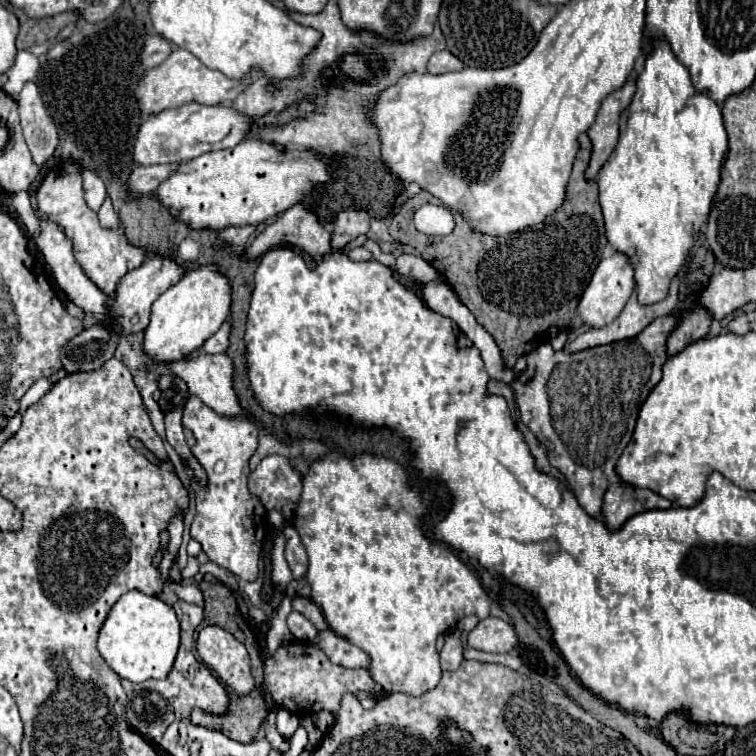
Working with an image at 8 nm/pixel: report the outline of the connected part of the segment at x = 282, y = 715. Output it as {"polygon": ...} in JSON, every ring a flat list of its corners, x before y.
{"polygon":[[281,708,281,710,277,712,277,730,279,730,279,734,283,734,285,738,289,738,297,728,299,728,297,716]]}

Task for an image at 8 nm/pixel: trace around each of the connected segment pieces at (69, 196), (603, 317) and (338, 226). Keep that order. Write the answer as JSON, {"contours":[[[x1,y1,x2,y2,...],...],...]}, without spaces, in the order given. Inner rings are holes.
{"contours":[[[59,164,55,166,43,180,43,184,37,190,37,206,43,214,43,218,57,222,67,238,71,238,75,246,75,260,79,266,83,266,83,272,91,282,103,290,113,294,117,282,133,268,139,268,143,264,145,252,141,248,135,248,127,244,125,234,117,230,103,230,99,226,97,214,85,204,83,200,83,188,81,188,81,168,77,164],[51,172,67,172,59,176,51,176]],[[615,252,613,256,603,258,599,262,599,266,595,268,595,274,593,274,587,290,583,290,583,298,579,298,579,310,577,312,583,320,583,324,587,324,591,328,603,328,603,326,611,324,621,314,633,288,635,288,633,268,631,268,627,256,621,252]],[[343,210,335,220,333,248,341,248,361,234,367,234,371,216,365,210]]]}

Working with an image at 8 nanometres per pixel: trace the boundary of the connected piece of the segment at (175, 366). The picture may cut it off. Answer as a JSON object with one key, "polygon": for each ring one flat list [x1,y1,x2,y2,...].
{"polygon":[[205,354,205,356,189,356,177,362,167,364,179,378,183,378,189,386,189,392,201,398,209,408,225,416,245,416,245,410,239,406,239,400,233,390,233,364,227,354]]}

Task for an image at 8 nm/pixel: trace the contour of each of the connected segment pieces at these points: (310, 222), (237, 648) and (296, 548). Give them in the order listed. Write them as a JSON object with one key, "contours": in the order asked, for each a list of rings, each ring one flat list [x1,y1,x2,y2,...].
{"contours":[[[295,204,295,206,291,206,291,208,285,210,273,224,269,224,261,234,257,234,257,238,247,246,245,256,247,256,249,260,257,260,257,258,261,258,267,250,279,248,279,246,287,246,287,248,295,246,295,248,305,250,305,252,311,254,311,256,321,256,321,254,327,254,327,252,333,250,333,248,331,248,331,234,319,224,317,216,315,216,305,204]],[[205,626,199,630,197,652,205,666,211,668,239,696,247,696,255,688,245,646,221,626]],[[285,526,283,530,285,534,285,540,287,540,287,546,285,546,285,558,293,570,293,576,295,578,301,578,307,570,307,554,305,554,305,548,299,540,299,534,293,526]]]}

